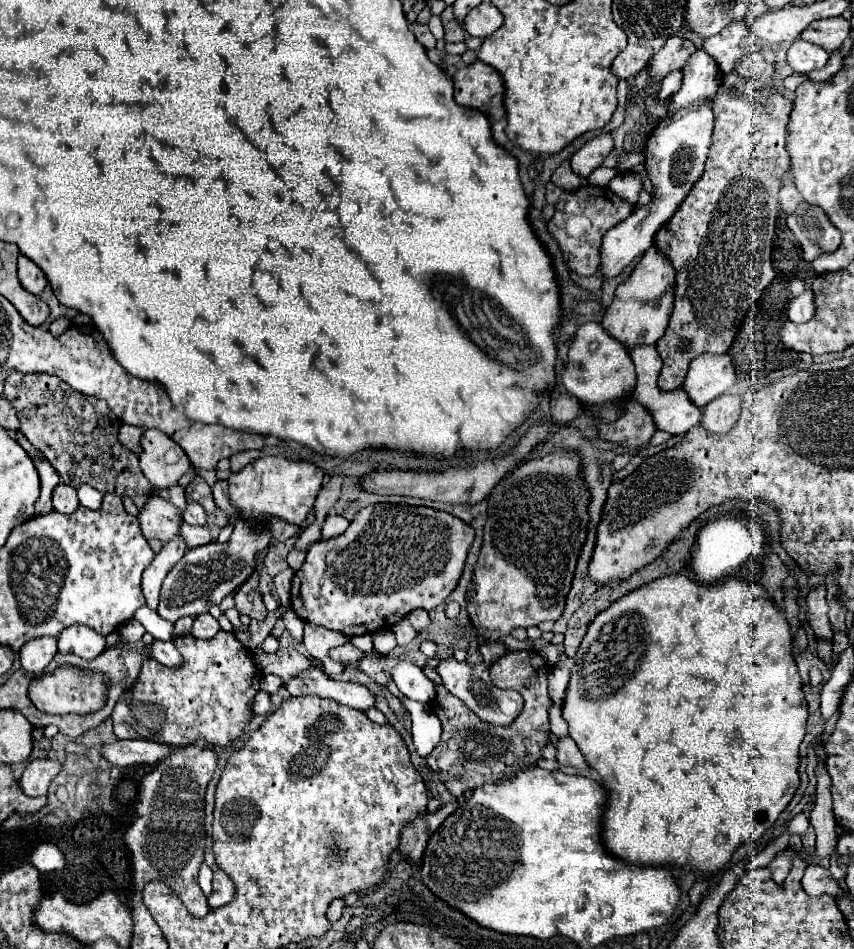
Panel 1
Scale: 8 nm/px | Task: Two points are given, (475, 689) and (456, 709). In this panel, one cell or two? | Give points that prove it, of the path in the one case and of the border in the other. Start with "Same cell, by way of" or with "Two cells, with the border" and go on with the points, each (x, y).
Two cells, with the border (442, 684), (451, 695), (462, 700), (484, 722), (496, 726), (507, 726), (522, 711), (523, 696), (516, 692), (516, 690), (494, 686), (490, 675)

